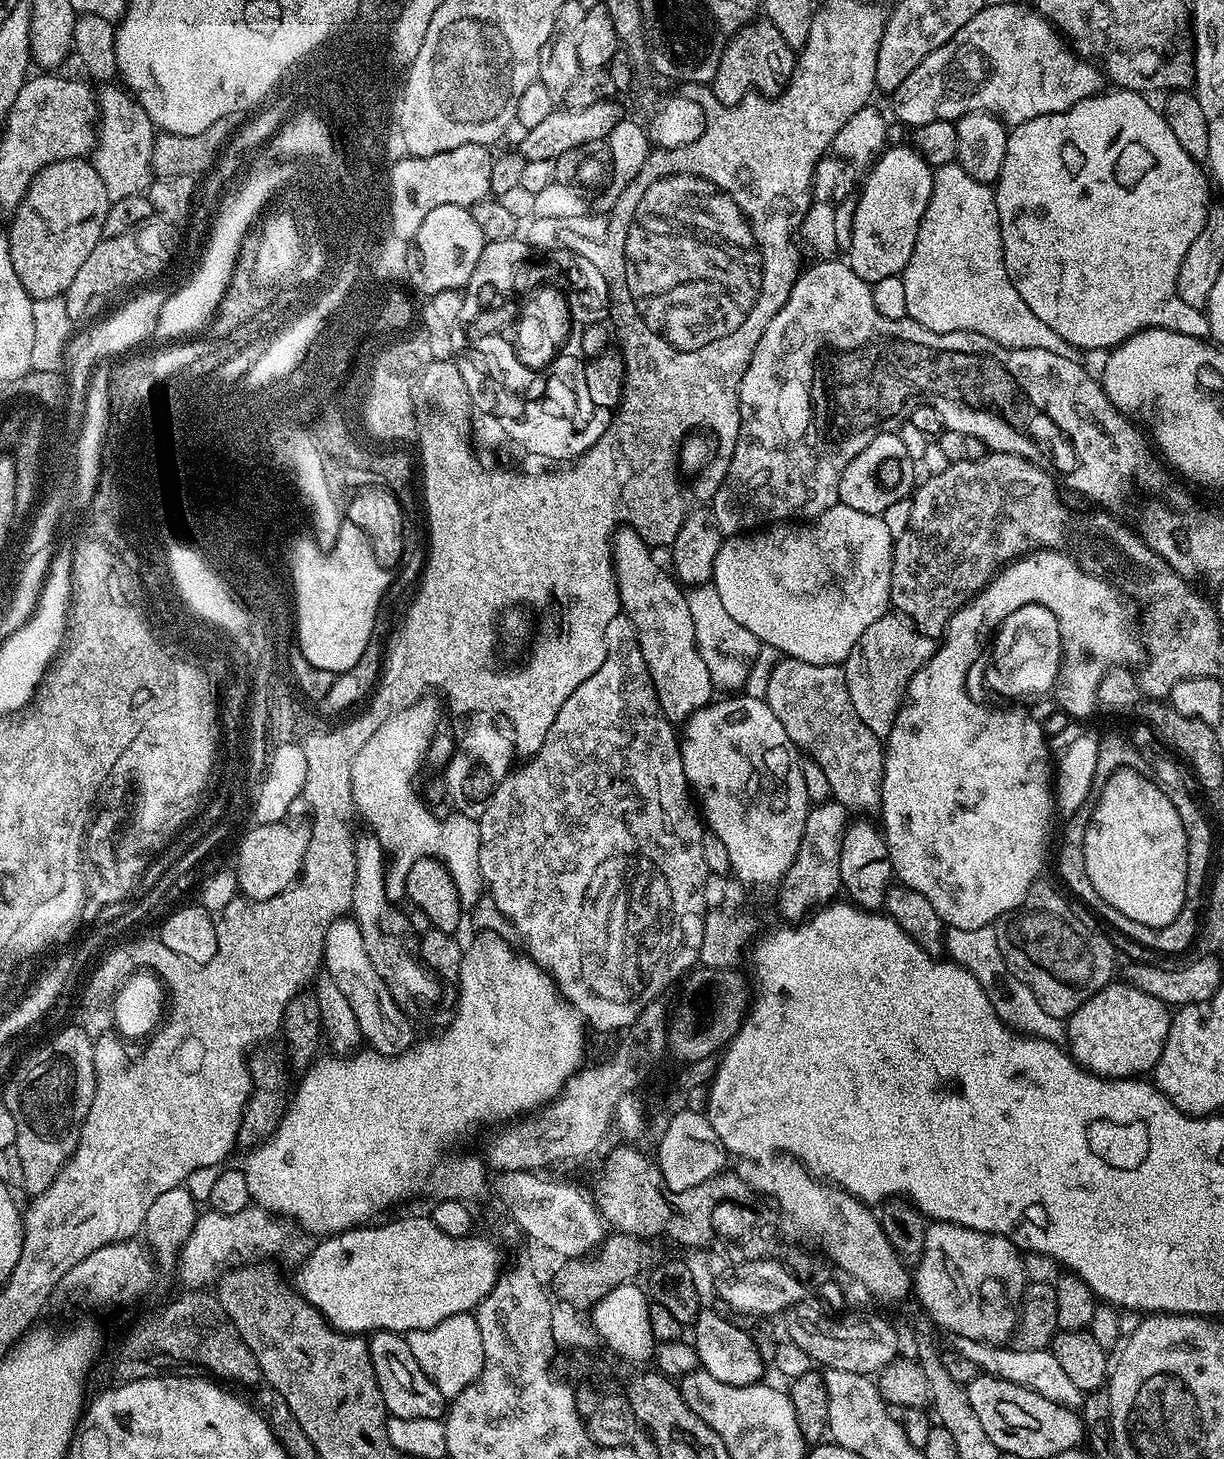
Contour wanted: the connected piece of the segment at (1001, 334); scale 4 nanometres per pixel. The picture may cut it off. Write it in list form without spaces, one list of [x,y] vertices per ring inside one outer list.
[[[943,164],[941,168],[933,171],[930,202],[918,226],[914,254],[910,254],[910,262],[904,267],[902,275],[906,286],[907,319],[926,326],[926,330],[973,332],[982,334],[1007,348],[1050,350],[1050,354],[1058,354],[1058,358],[1077,359],[1077,348],[1063,340],[1057,332],[1050,330],[1046,322],[1038,319],[1030,310],[1030,306],[1022,302],[1022,294],[1014,290],[1014,282],[1010,282],[1004,261],[993,185],[970,178],[970,174],[966,174],[966,170],[962,170],[960,164]]]

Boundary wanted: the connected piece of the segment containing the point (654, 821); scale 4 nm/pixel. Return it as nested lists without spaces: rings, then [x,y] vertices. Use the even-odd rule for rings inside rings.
[[[623,614],[610,618],[610,624],[606,626],[606,642],[608,643],[608,653],[606,654],[606,662],[602,662],[602,666],[598,666],[598,670],[594,674],[590,674],[590,678],[586,678],[586,682],[582,682],[582,686],[578,686],[578,690],[574,690],[574,694],[570,694],[570,698],[566,698],[566,702],[562,702],[562,710],[558,710],[558,718],[554,718],[554,726],[550,726],[550,730],[546,734],[546,742],[542,742],[542,750],[538,750],[532,757],[524,762],[524,765],[513,767],[508,775],[497,784],[494,794],[490,798],[490,802],[486,806],[486,810],[478,817],[480,822],[480,853],[478,854],[478,862],[482,866],[482,878],[486,885],[487,891],[494,898],[496,908],[503,914],[505,921],[516,927],[518,935],[524,939],[527,955],[531,956],[556,984],[556,989],[560,991],[561,996],[584,1017],[589,1025],[592,1024],[600,1032],[612,1032],[615,1028],[626,1030],[636,1021],[638,1014],[642,1014],[642,1010],[650,1003],[651,1000],[661,997],[662,993],[672,982],[679,981],[695,965],[699,958],[699,950],[703,940],[703,922],[706,907],[703,900],[703,884],[709,874],[706,866],[706,858],[702,854],[702,838],[706,831],[705,825],[702,823],[701,813],[698,811],[697,805],[694,803],[693,797],[690,795],[688,779],[684,773],[682,766],[682,758],[680,757],[680,741],[678,732],[674,729],[673,721],[666,719],[664,711],[660,708],[660,703],[656,697],[654,690],[654,682],[650,678],[650,670],[646,666],[646,658],[642,658],[642,650],[636,641],[636,631],[630,622],[630,618]]]

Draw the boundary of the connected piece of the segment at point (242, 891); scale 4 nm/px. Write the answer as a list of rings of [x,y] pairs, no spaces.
[[[281,822],[279,824],[256,824],[240,840],[240,849],[236,852],[236,886],[239,895],[245,900],[269,900],[282,894],[290,885],[296,883],[296,877],[304,870],[304,859],[308,849],[307,827],[299,828],[296,824]]]

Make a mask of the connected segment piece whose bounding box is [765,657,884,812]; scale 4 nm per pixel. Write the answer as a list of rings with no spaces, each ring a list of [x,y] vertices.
[[[783,657],[770,674],[765,700],[797,749],[818,762],[825,772],[833,799],[852,812],[875,811],[879,807],[884,773],[883,741],[867,729],[850,701],[841,665]]]

